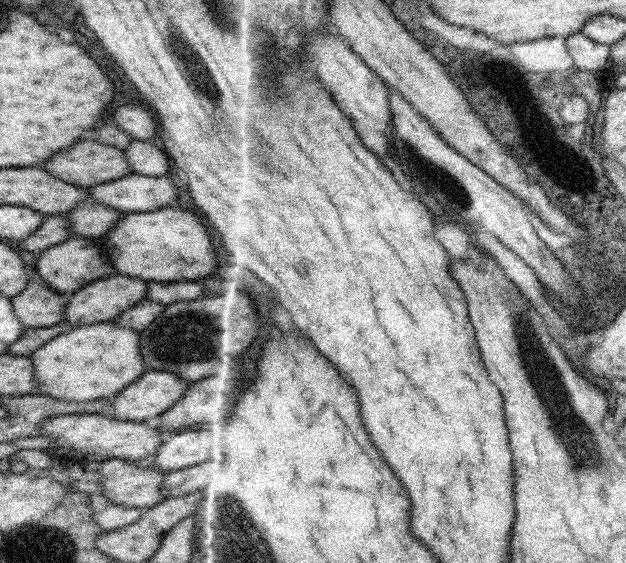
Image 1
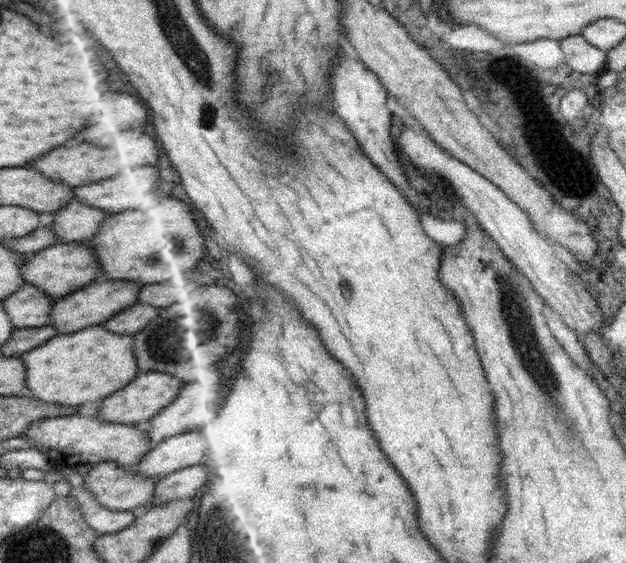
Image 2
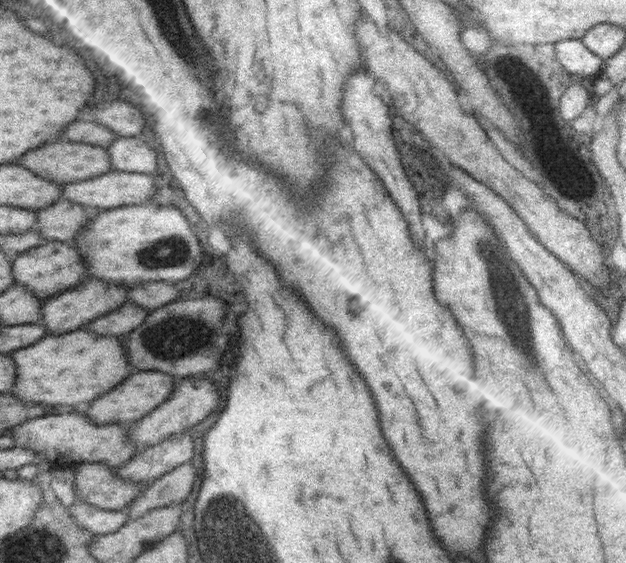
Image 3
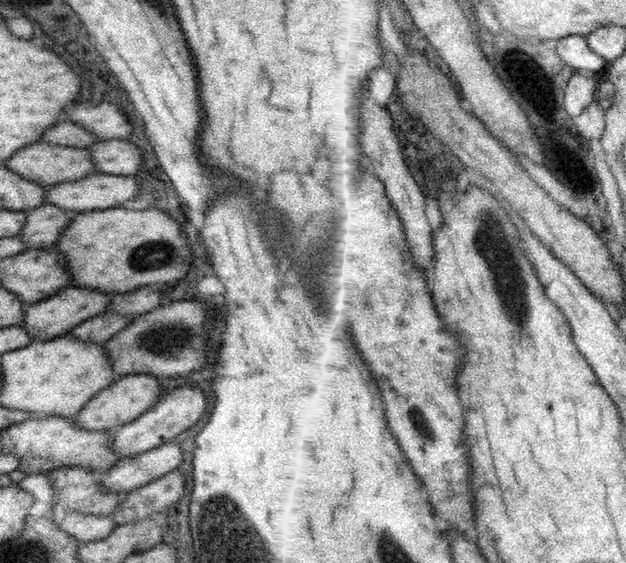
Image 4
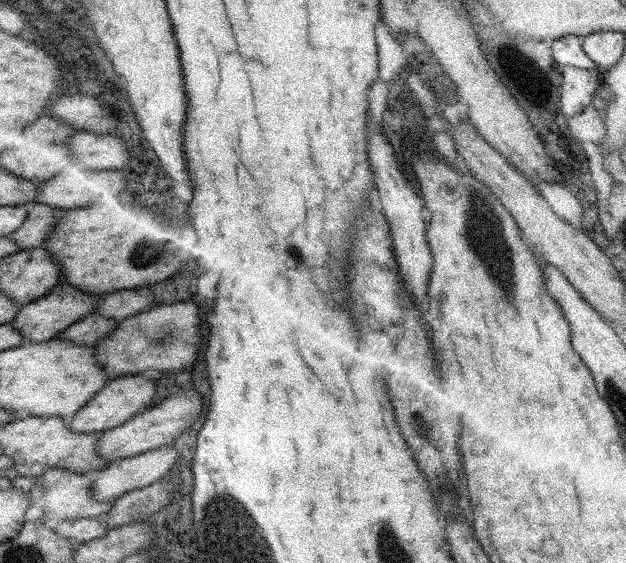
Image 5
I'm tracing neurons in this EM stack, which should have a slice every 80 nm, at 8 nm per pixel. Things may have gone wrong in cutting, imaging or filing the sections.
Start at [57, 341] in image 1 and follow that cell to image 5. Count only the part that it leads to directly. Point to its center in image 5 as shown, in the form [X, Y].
[53, 378]

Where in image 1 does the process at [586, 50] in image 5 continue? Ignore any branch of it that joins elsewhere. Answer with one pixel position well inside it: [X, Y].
[604, 29]

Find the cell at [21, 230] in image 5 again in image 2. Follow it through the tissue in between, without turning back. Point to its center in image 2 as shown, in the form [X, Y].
[76, 222]

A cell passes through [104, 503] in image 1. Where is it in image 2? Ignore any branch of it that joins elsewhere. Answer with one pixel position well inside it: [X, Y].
[104, 522]

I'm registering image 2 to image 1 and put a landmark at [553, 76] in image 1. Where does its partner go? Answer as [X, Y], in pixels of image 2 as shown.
[551, 76]

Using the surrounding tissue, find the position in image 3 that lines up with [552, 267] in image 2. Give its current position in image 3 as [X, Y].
[551, 270]

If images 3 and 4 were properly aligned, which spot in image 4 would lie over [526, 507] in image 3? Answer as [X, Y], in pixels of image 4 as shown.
[524, 499]

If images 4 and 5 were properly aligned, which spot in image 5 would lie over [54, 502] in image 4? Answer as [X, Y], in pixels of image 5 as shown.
[59, 499]

